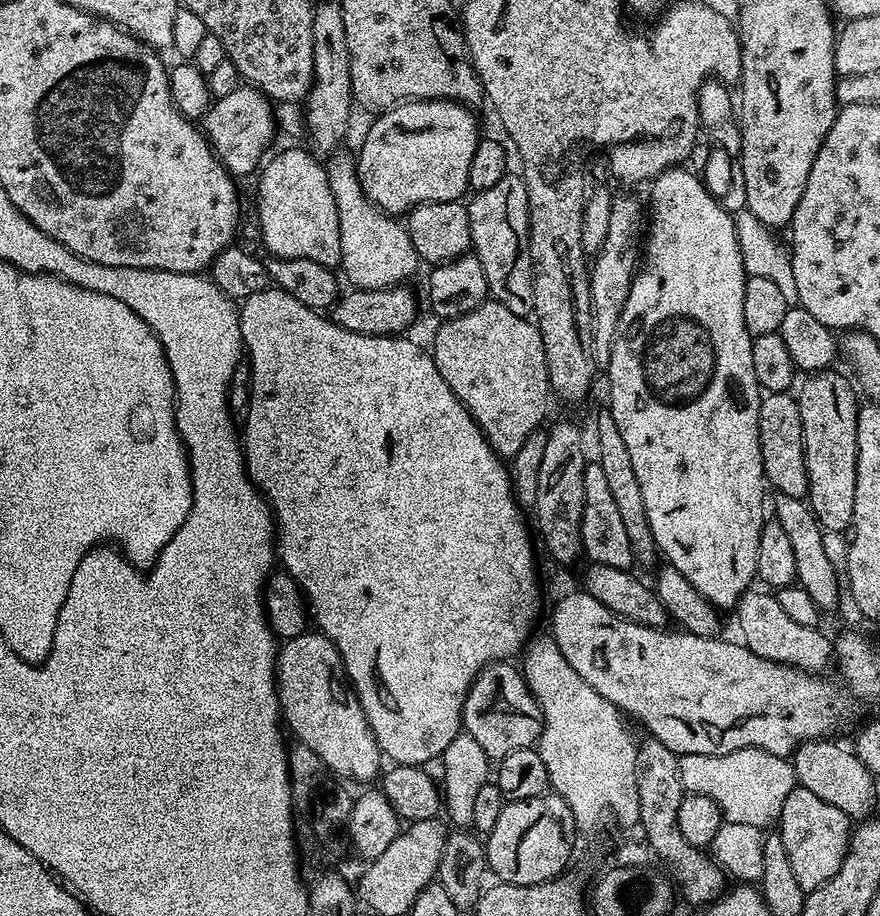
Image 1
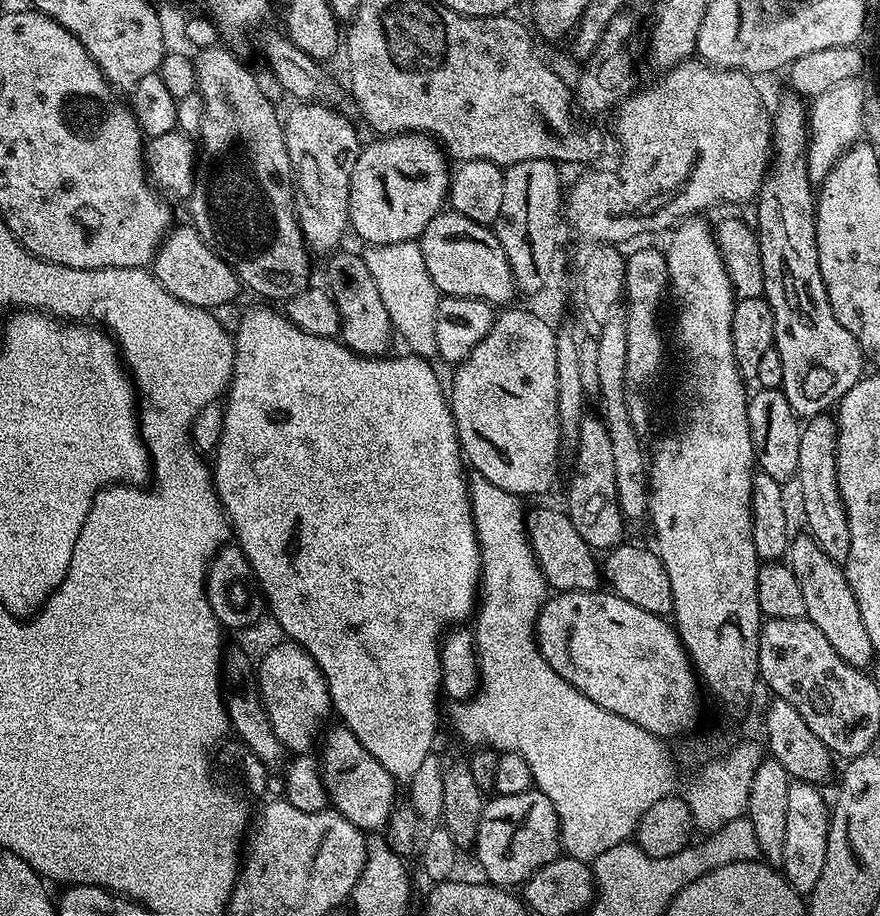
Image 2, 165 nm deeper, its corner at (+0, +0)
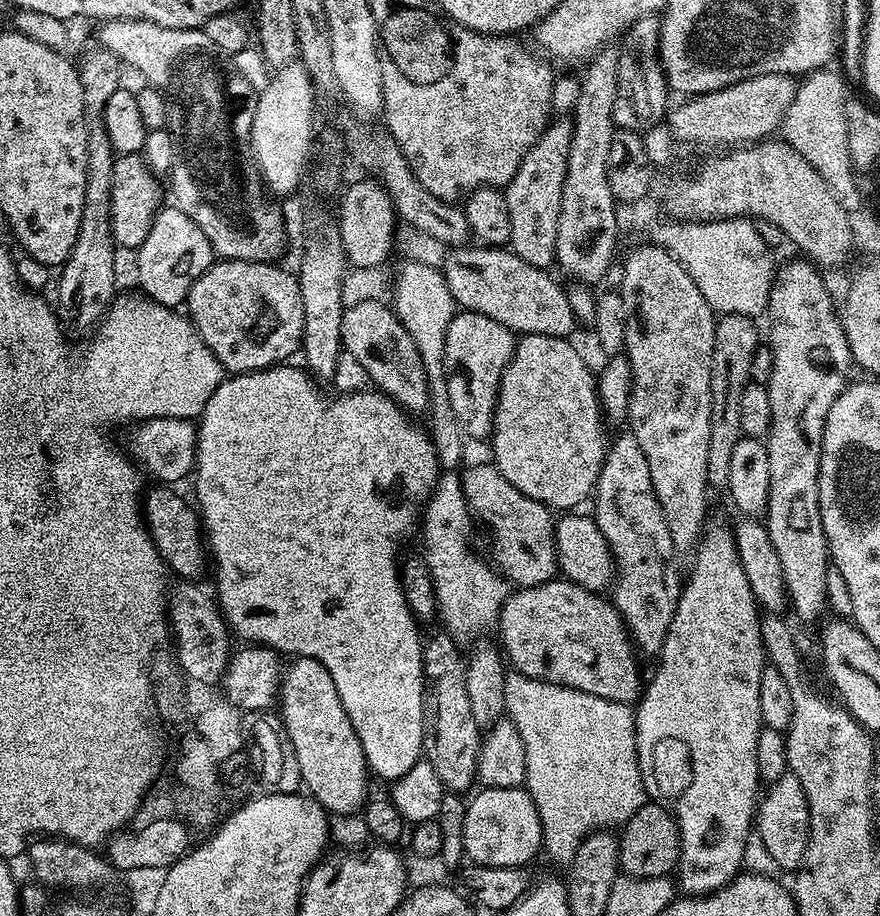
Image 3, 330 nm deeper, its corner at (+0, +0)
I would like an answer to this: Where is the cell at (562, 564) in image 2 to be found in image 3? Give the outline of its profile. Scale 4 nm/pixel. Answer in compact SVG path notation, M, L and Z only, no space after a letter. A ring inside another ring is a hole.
M485 462L485 464L476 464L473 468L467 468L465 467L462 472L464 497L473 517L479 523L481 520L488 527L489 534L492 535L492 556L490 555L490 560L498 569L500 575L520 588L533 588L553 579L558 572L556 525L553 513L542 502L522 494L522 490L518 490L518 486L510 486L510 482L506 482L506 478L502 478L502 474L495 464Z

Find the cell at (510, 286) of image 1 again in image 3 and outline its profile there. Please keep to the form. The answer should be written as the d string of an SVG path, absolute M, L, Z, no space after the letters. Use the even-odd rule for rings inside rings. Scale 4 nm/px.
M556 118L530 146L514 178L503 189L510 210L510 248L522 262L545 270L553 267L558 242L558 214L562 210L562 186L570 162L570 138L574 138L571 119Z

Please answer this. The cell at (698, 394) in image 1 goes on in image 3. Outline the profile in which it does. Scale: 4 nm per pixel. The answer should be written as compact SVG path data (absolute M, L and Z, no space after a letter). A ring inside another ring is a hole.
M709 523L704 535L700 538L700 545L695 550L692 562L692 573L689 576L687 573L683 581L678 606L674 610L674 618L670 622L666 642L658 657L660 669L653 674L649 684L647 681L634 711L636 713L636 753L647 799L660 804L666 811L672 813L680 831L679 891L689 896L706 896L709 892L717 892L719 888L730 883L735 876L740 875L744 868L746 842L754 828L754 817L758 811L758 793L762 788L762 781L758 774L758 734L762 727L758 710L758 682L762 678L762 670L766 667L766 653L760 637L761 613L758 611L754 594L750 590L746 570L742 570L733 529L729 525L727 528L724 524Z

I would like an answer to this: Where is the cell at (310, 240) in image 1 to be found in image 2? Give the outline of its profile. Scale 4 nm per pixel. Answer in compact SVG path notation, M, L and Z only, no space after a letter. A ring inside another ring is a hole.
M337 251L329 255L327 291L340 311L340 336L342 343L359 356L383 356L389 351L388 343L394 340L394 329L386 305L378 294L378 285L366 270L363 255Z

